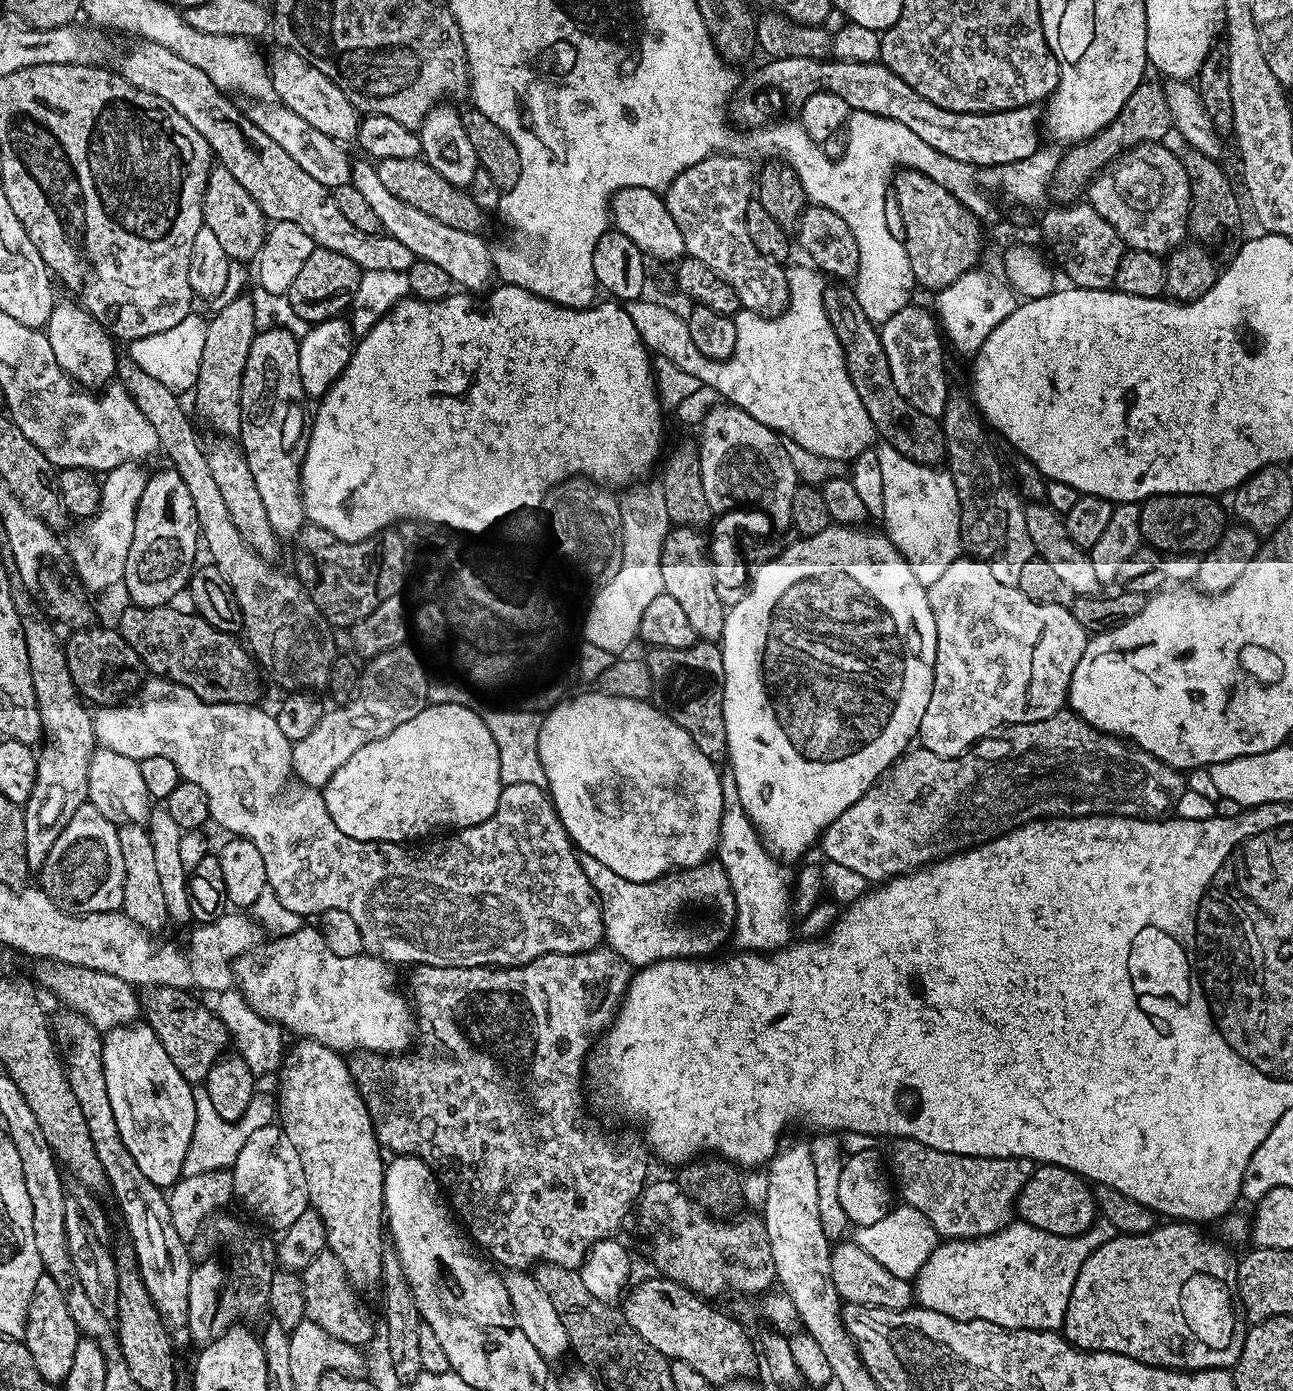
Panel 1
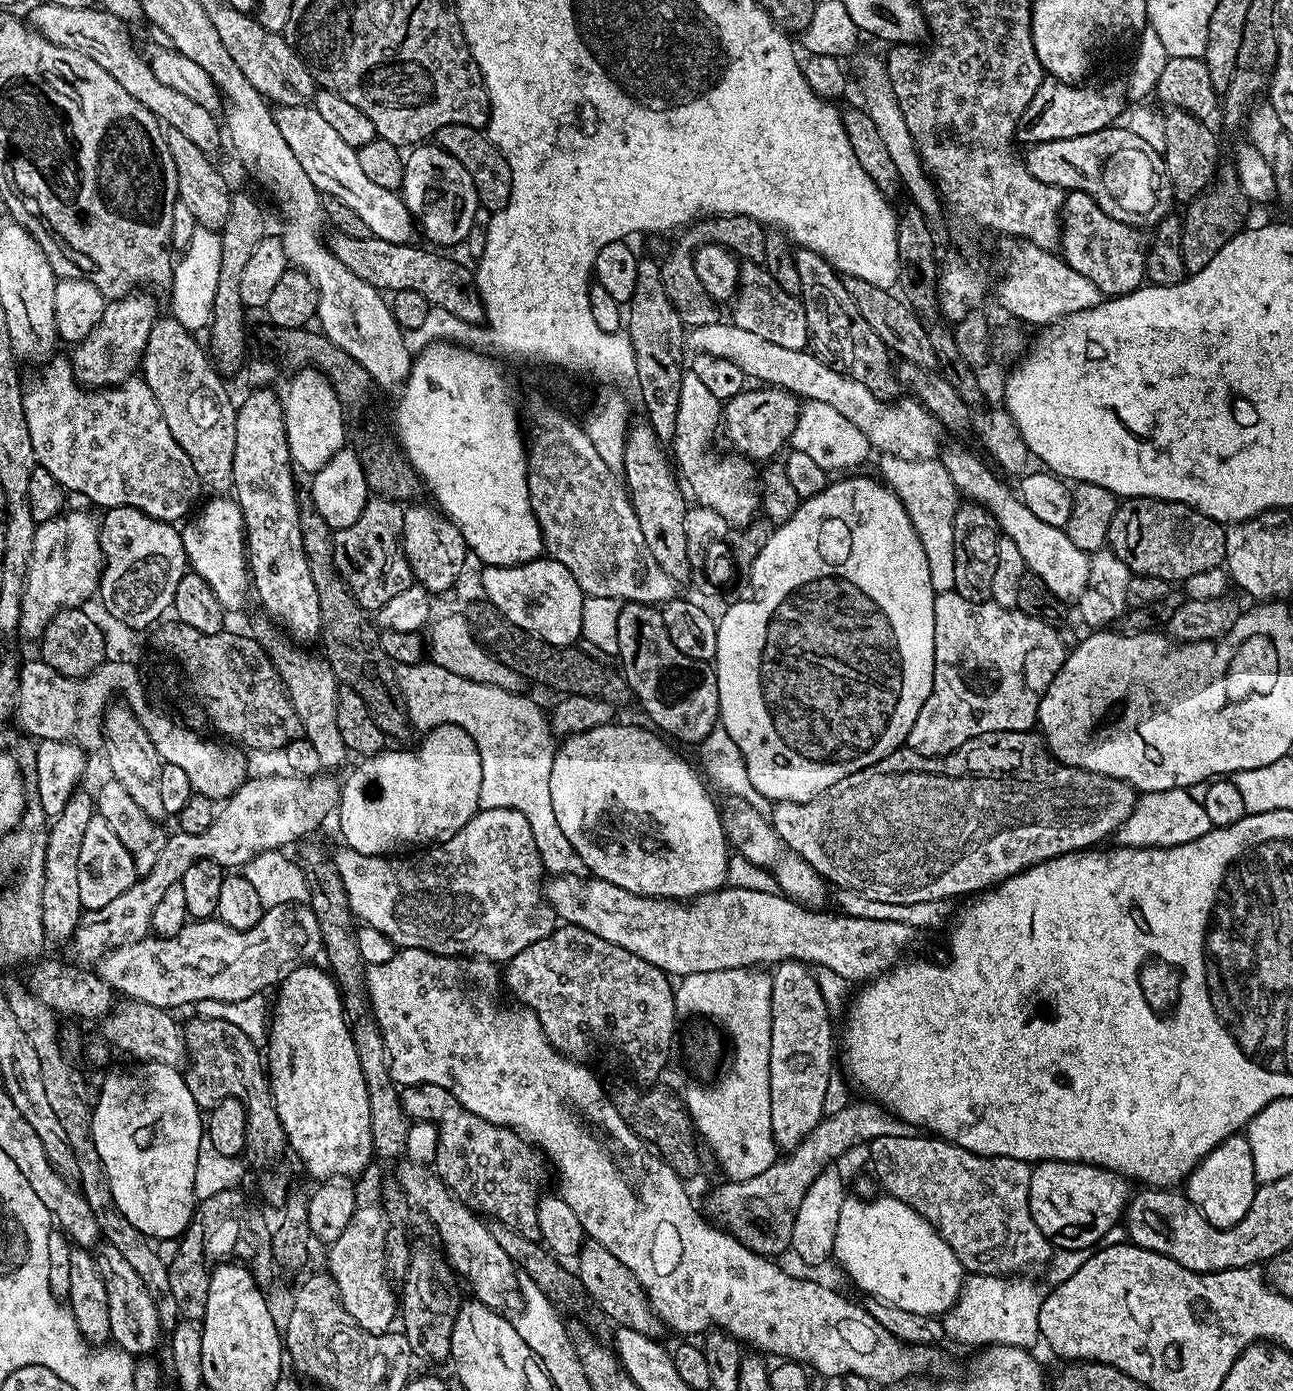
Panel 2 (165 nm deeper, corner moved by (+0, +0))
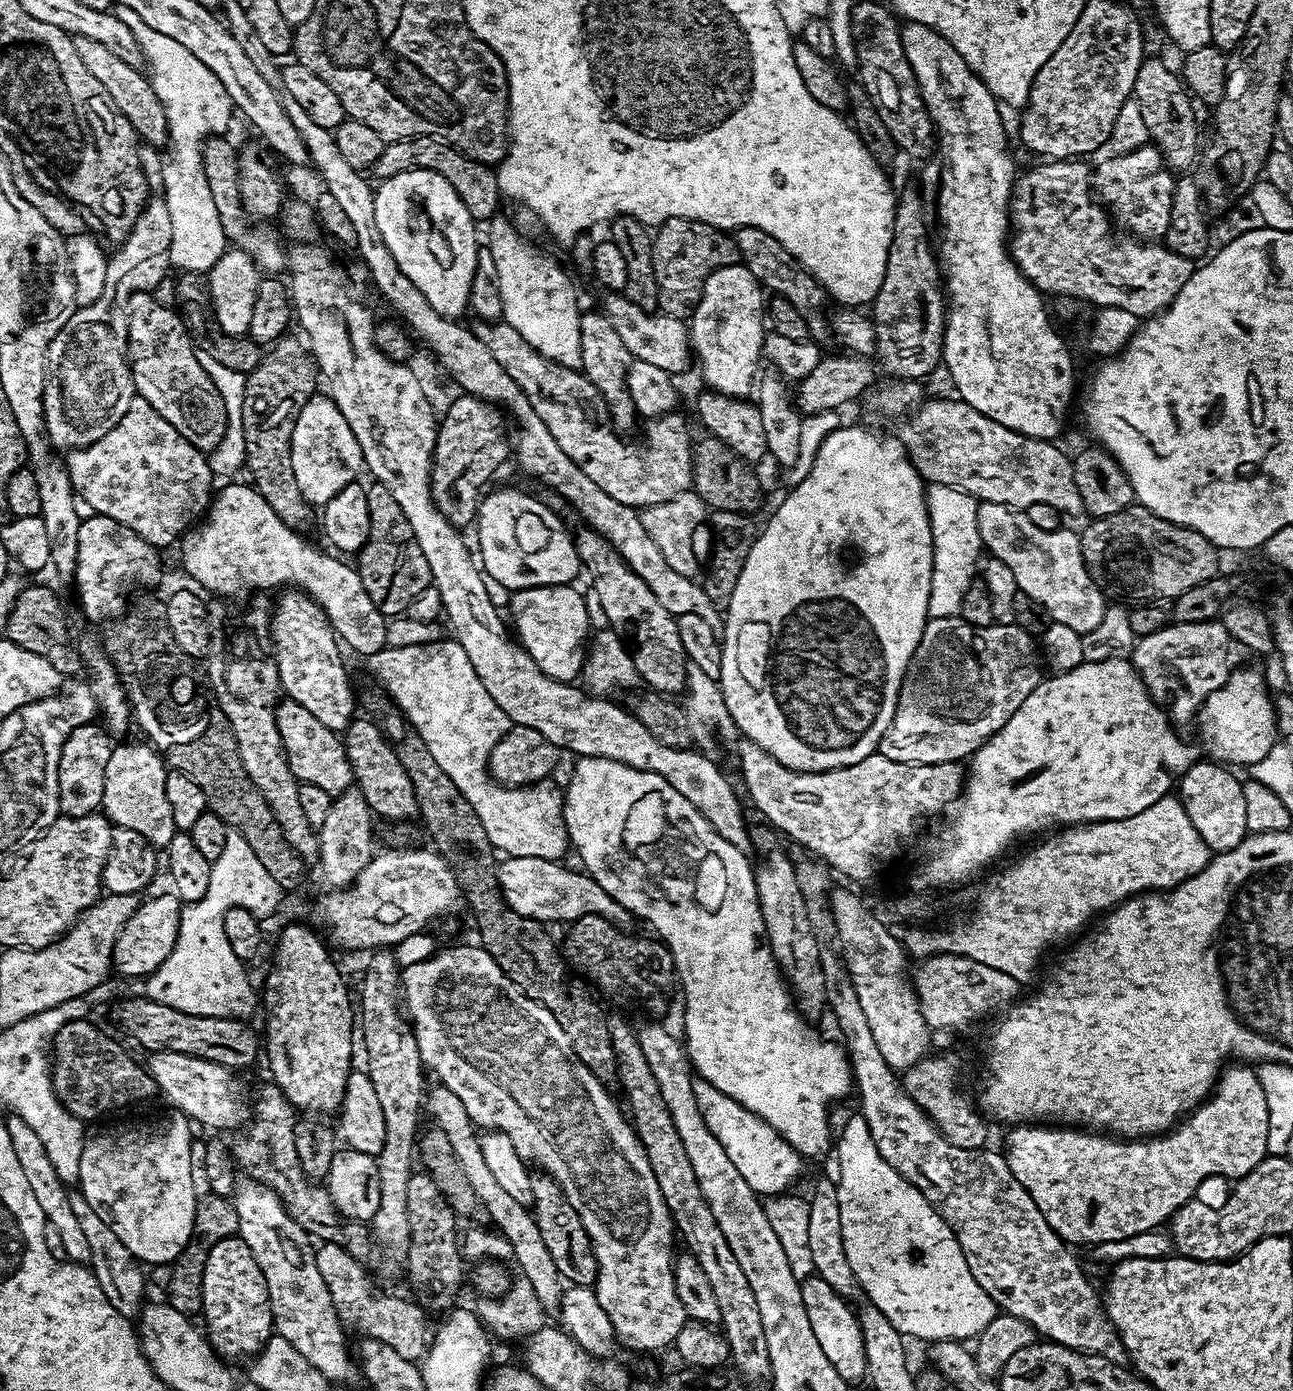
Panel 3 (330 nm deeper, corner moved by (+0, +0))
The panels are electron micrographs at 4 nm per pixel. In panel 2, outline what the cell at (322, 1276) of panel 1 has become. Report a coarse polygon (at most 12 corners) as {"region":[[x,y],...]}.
{"region":[[361,1203],[326,1248],[326,1271],[356,1325],[398,1320],[383,1207]]}

